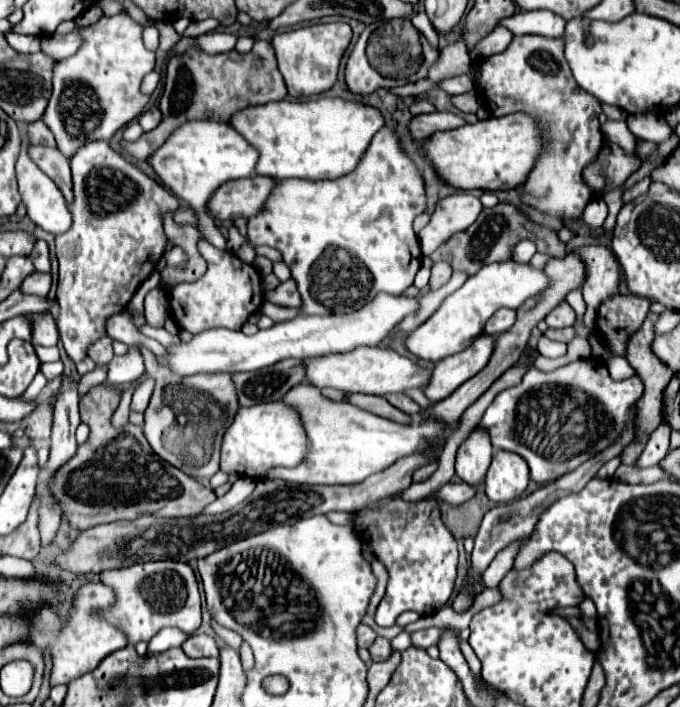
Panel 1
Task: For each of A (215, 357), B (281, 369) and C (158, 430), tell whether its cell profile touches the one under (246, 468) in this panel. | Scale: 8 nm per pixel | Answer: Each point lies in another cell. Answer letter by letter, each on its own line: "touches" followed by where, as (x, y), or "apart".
A: apart
B: touches (261, 402)
C: touches (223, 436)

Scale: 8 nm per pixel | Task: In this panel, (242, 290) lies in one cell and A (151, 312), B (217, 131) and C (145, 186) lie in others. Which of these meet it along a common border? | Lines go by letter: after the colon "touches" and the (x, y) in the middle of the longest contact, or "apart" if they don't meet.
A: touches (169, 304)
B: touches (213, 244)
C: apart

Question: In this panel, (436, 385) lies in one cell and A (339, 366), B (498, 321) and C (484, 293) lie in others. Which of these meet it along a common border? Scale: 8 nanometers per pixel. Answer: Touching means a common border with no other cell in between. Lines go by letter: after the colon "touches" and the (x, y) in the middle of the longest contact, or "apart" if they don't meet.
A: touches (429, 380)
B: touches (488, 334)
C: touches (461, 350)

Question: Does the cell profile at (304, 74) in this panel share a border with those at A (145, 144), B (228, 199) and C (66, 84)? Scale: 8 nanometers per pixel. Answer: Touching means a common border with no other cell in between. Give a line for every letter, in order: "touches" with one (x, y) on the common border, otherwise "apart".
A: touches (278, 68)
B: apart
C: apart

